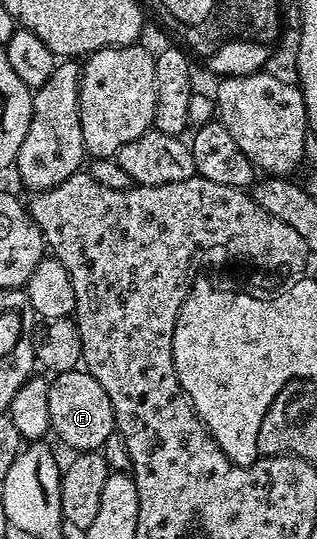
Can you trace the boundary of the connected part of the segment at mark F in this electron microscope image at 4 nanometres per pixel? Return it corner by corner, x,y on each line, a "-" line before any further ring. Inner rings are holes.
84,368
68,369
66,373
56,374
49,381
47,407
51,410
50,430
72,451
91,453
100,450
114,433
117,420
107,399
107,391

